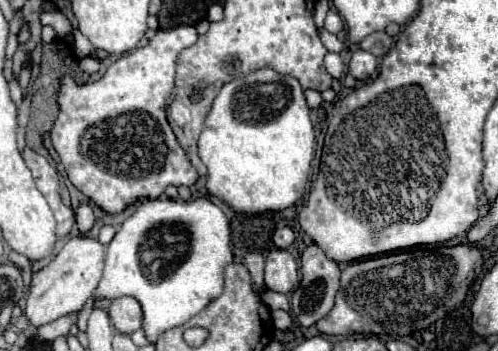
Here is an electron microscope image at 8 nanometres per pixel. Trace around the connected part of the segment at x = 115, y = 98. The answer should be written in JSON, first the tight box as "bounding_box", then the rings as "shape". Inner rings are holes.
{"bounding_box":[51,25,199,213],"shape":[[[191,25],[159,29],[157,35],[145,47],[133,49],[113,61],[99,81],[77,85],[71,77],[61,79],[61,111],[51,129],[51,143],[61,157],[69,181],[105,213],[121,213],[139,197],[159,197],[167,185],[193,185],[197,181],[199,175],[195,167],[189,163],[185,151],[177,143],[165,119],[165,101],[171,95],[175,81],[175,59],[183,49],[191,47],[195,41],[197,31]]]}

